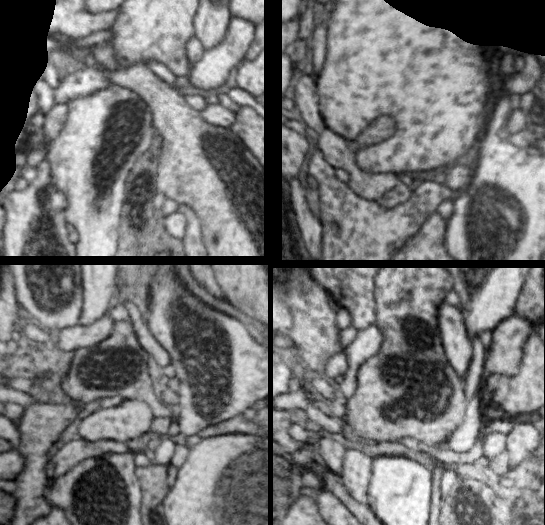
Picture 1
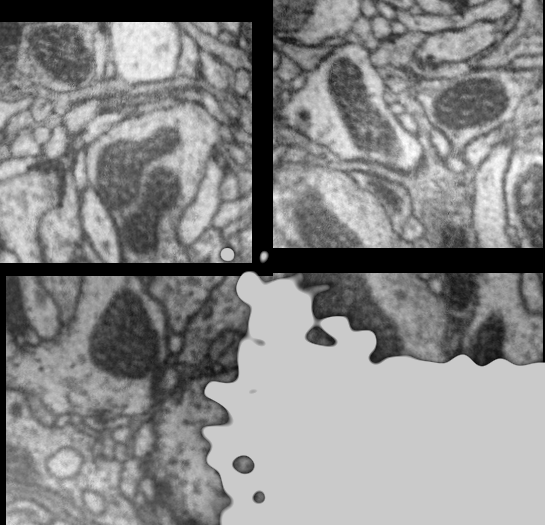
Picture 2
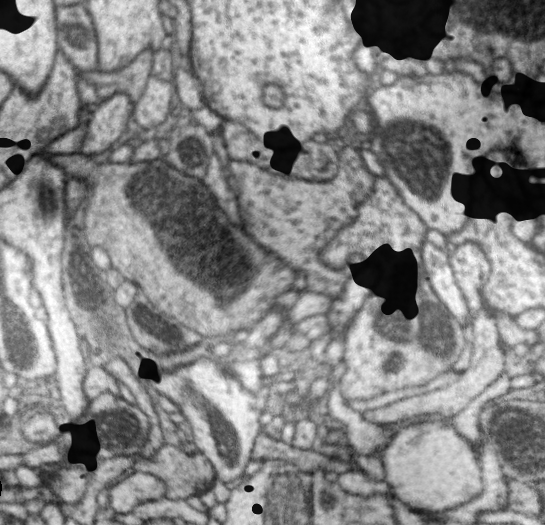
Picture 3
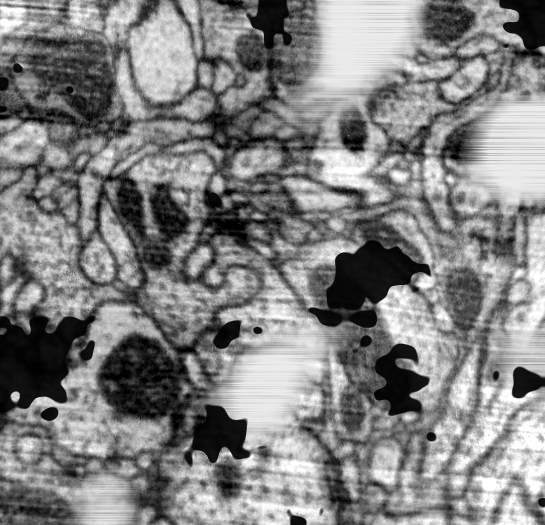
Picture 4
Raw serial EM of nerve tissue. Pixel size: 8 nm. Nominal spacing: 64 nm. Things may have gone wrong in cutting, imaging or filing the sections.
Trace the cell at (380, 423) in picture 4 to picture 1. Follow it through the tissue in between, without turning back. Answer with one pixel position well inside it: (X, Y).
(220, 115)

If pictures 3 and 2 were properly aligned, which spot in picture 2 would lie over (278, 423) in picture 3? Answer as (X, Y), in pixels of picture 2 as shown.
(284, 73)

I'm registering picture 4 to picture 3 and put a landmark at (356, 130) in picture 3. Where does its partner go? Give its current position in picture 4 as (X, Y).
(197, 407)

